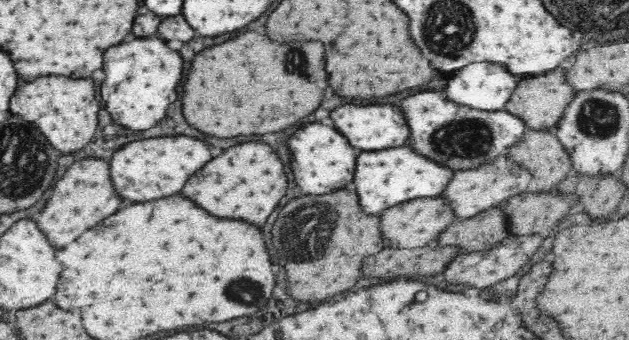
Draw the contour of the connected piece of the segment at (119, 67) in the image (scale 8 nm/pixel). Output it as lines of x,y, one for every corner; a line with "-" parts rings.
135,38
131,42
113,46
103,58
105,80
101,84
101,98
113,124
129,130
149,130
167,116
167,106
175,102
177,86
183,76
181,56
165,46
159,38

